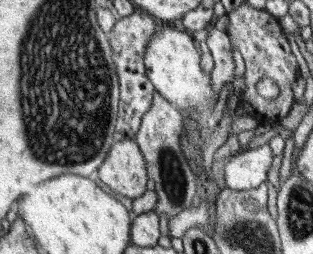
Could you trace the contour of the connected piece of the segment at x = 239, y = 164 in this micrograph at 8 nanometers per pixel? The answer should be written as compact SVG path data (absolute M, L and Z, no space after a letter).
M266 143L230 157L224 169L226 188L232 190L258 188L267 180L266 173L274 156L270 143Z

